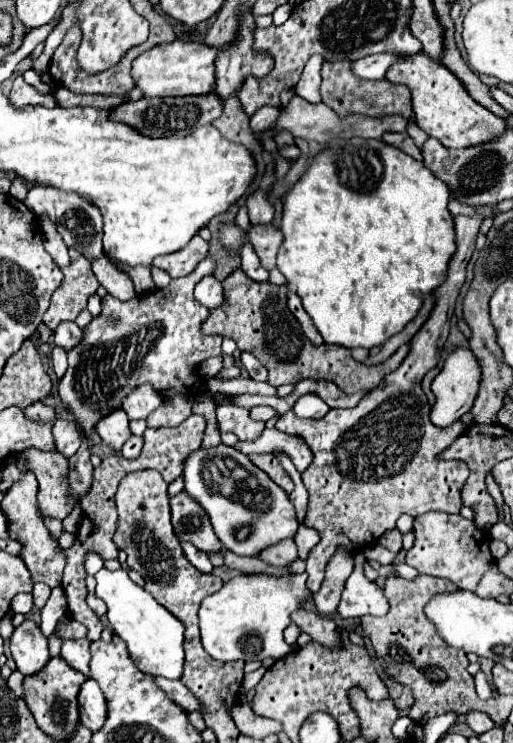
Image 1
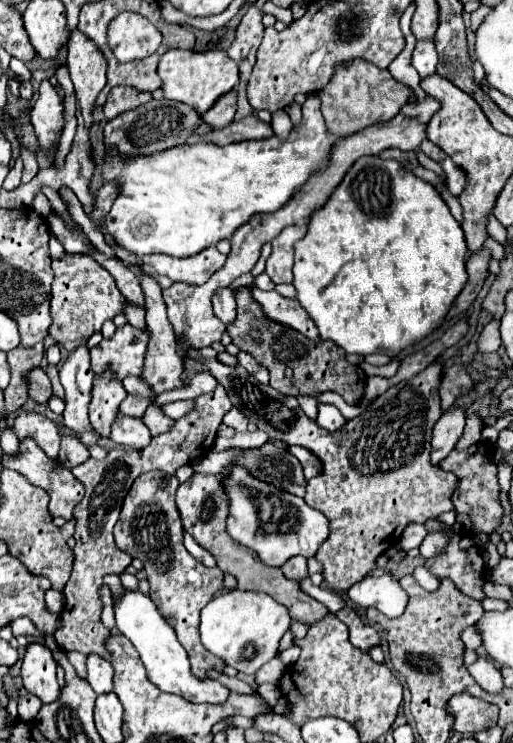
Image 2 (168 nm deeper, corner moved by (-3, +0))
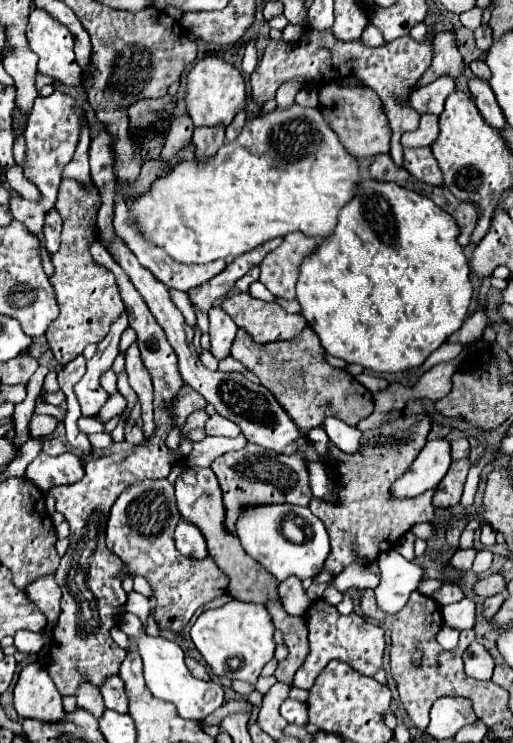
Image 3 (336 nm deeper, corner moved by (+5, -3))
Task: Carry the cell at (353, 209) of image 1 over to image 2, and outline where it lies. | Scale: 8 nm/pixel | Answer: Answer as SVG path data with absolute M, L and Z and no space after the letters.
M363 156L359 158L341 184L331 192L327 202L319 208L315 208L309 214L309 224L307 224L307 234L295 244L295 264L293 264L293 286L297 288L297 300L305 308L305 312L311 316L315 326L319 328L319 334L323 340L335 342L339 348L343 348L347 354L387 354L387 356L397 356L401 350L411 346L413 342L419 342L427 334L431 334L447 314L449 306L453 304L455 296L461 292L467 280L465 272L465 260L467 260L467 244L463 238L463 230L459 222L451 216L449 206L441 198L439 190L417 178L411 170L405 170L399 160L383 160L381 156Z

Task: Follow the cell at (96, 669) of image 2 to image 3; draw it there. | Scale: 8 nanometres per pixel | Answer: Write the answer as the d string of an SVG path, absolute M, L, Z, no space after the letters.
M117 675L105 681L105 687L101 687L101 695L105 699L107 709L117 713L127 713L127 695L123 691L123 681Z

